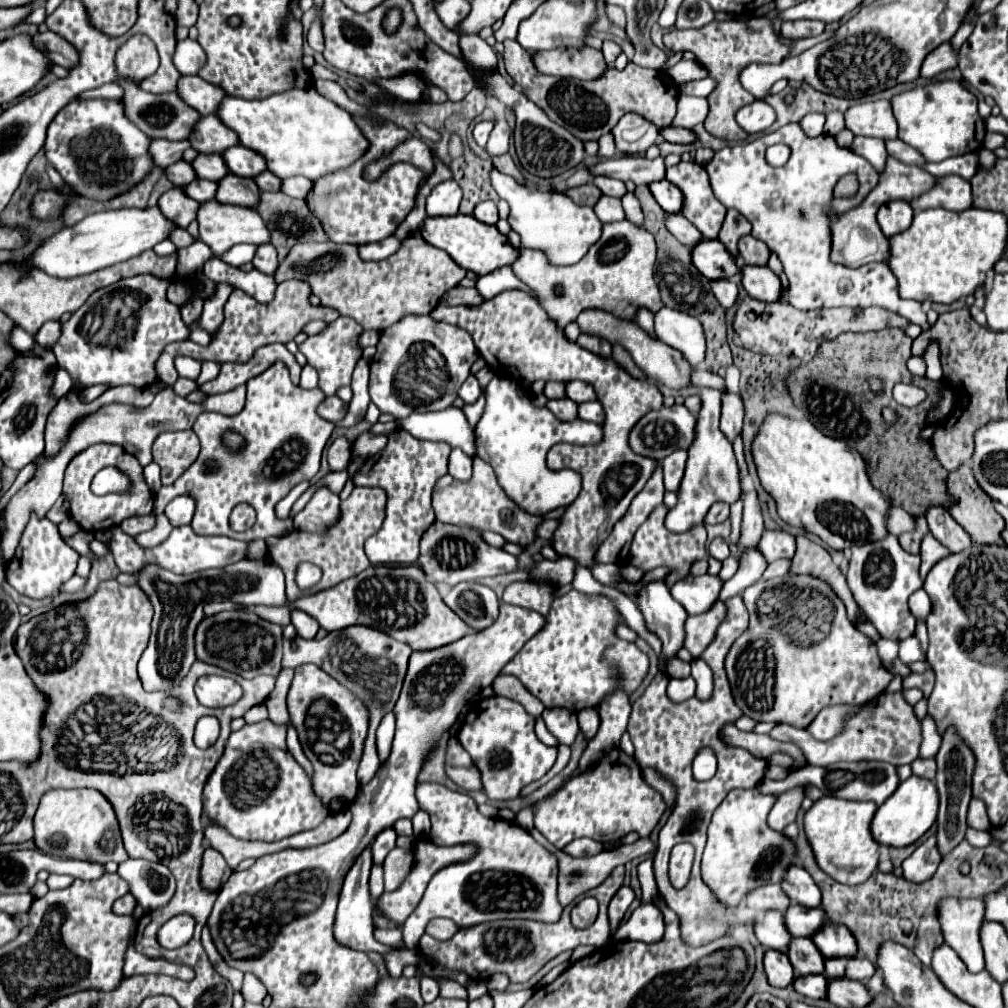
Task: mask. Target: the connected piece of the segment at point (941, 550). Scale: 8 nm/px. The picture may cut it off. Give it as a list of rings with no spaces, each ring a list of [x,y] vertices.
[[[927,534],[921,542],[921,578],[925,580],[929,570],[935,566],[935,562],[945,558],[947,554],[949,550],[945,550],[945,546],[941,546],[931,534]]]

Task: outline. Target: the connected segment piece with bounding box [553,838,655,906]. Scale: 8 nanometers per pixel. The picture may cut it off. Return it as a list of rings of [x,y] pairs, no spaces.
[[[639,838],[635,844],[621,844],[613,850],[603,850],[601,854],[595,854],[595,856],[589,856],[589,858],[575,858],[575,856],[569,856],[565,854],[563,850],[553,850],[553,854],[559,858],[559,874],[561,874],[561,880],[559,880],[559,892],[557,892],[557,898],[559,898],[559,904],[561,906],[567,906],[571,904],[579,894],[599,886],[617,866],[621,864],[627,864],[631,862],[633,858],[637,856],[645,856],[649,852],[655,850],[655,844],[649,840],[649,838]]]

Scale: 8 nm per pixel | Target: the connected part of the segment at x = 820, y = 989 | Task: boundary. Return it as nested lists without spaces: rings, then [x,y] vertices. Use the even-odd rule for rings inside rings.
[[[811,974],[809,978],[795,978],[793,988],[805,996],[805,998],[813,998],[813,1000],[823,1000],[827,998],[827,978],[821,974]]]

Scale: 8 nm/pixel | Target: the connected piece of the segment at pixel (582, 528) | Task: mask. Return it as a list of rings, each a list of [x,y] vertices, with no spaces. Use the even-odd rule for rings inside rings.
[[[507,290],[479,306],[445,306],[439,304],[433,312],[439,322],[455,324],[473,336],[479,354],[487,360],[489,368],[497,376],[511,376],[525,390],[531,390],[535,380],[583,380],[597,390],[597,400],[603,404],[603,440],[597,446],[575,446],[575,444],[555,444],[547,454],[547,466],[551,470],[573,468],[583,476],[581,496],[571,504],[561,516],[561,526],[553,536],[553,548],[563,558],[559,562],[539,562],[531,570],[531,580],[551,582],[555,586],[571,584],[575,562],[591,566],[593,550],[609,536],[613,524],[627,512],[631,500],[647,484],[657,460],[649,456],[635,454],[629,446],[629,432],[633,426],[651,410],[663,408],[663,394],[659,386],[651,384],[645,376],[635,378],[613,358],[603,358],[581,348],[577,342],[567,340],[565,332],[547,316],[537,298],[523,290]]]

